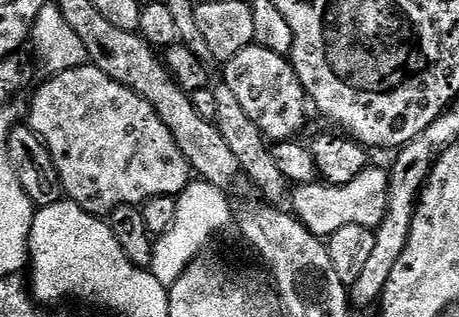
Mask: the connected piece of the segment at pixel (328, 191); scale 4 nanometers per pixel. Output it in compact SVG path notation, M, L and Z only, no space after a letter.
M370 166L363 170L363 174L359 174L359 178L351 178L351 182L346 184L327 184L324 182L314 182L310 184L298 184L291 192L291 211L297 220L307 226L307 230L311 230L311 234L328 238L335 234L337 230L341 230L345 226L361 226L376 230L383 222L383 218L387 214L387 202L389 201L389 174L383 167L376 168Z

